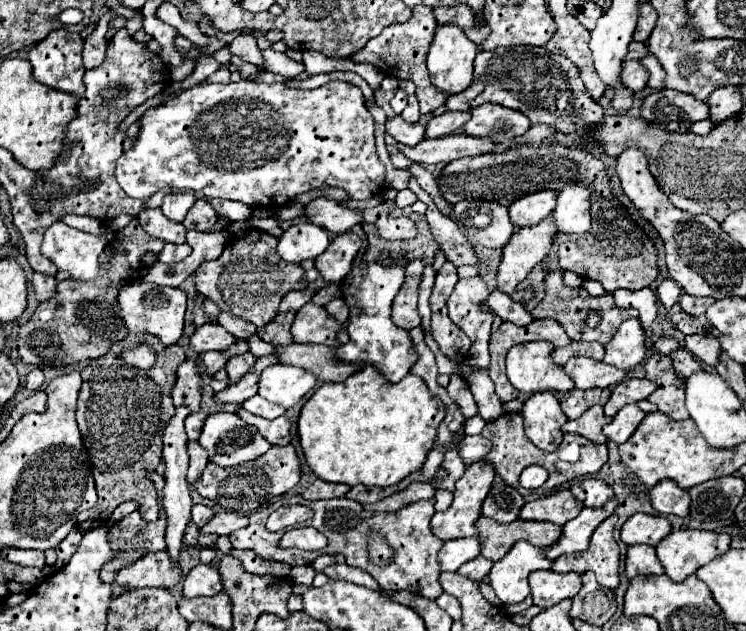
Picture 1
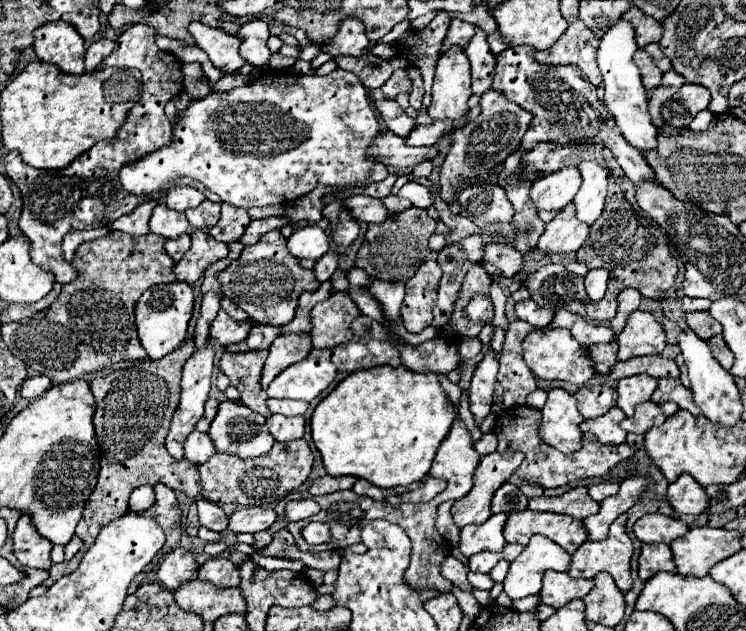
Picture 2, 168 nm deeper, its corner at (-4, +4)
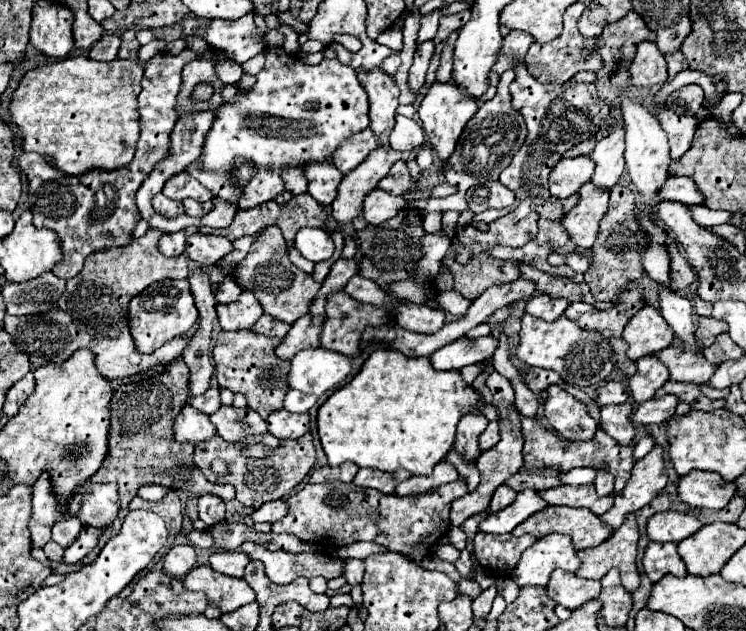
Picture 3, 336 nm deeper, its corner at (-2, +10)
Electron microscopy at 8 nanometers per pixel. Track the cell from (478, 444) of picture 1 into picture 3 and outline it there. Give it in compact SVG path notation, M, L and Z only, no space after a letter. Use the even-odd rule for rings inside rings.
M490 422L488 428L480 434L480 448L482 448L482 450L490 450L494 444L498 444L498 440L500 440L498 422Z

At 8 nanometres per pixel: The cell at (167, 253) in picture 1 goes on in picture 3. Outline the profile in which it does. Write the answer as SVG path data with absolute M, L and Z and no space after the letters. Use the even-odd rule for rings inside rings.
M174 232L174 234L162 234L162 238L158 240L158 250L164 256L180 256L184 252L184 244L186 244L186 232Z

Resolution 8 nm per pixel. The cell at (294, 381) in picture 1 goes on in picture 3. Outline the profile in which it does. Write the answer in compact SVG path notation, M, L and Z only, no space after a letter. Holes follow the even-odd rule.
M316 348L298 352L292 358L288 384L306 394L324 394L340 382L344 382L352 372L352 360L340 352Z

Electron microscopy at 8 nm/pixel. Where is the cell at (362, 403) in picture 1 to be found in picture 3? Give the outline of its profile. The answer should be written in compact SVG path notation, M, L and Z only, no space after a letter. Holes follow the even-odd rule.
M380 348L380 350L374 350L370 354L370 358L364 362L362 370L340 390L336 390L318 410L318 434L320 434L320 440L322 440L322 446L324 446L324 452L328 456L328 464L330 466L338 466L346 460L358 464L360 468L376 468L376 470L382 470L382 472L394 472L398 468L406 468L410 474L422 474L422 476L430 476L432 474L432 468L442 462L446 458L446 454L450 452L452 444L454 444L454 434L456 434L456 426L460 422L460 418L472 410L480 410L489 421L498 421L498 412L491 404L484 404L482 398L476 394L476 390L472 386L468 386L460 372L454 372L454 370L446 370L446 372L438 372L434 370L434 366L430 364L430 358L406 358L404 354L398 354L394 350L386 350L386 348Z

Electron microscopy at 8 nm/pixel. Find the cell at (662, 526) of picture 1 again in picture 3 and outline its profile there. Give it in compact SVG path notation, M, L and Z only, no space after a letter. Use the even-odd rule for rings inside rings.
M660 512L648 520L648 538L654 542L682 542L698 532L704 524L682 512Z

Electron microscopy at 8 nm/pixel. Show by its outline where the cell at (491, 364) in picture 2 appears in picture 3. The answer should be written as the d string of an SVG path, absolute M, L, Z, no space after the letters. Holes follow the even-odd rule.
M478 412L466 414L466 418L462 418L458 424L454 450L470 464L476 464L478 456L482 454L478 446L478 436L482 434L482 430L486 430L486 426L488 426L488 420Z

